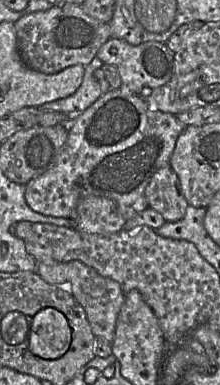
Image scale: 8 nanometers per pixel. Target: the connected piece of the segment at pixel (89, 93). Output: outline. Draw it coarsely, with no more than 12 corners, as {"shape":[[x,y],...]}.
{"shape":[[95,56],[85,66],[74,94],[37,108],[75,116],[103,95],[93,72],[104,63]]}

